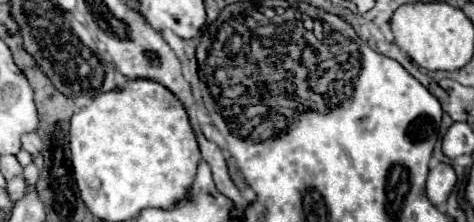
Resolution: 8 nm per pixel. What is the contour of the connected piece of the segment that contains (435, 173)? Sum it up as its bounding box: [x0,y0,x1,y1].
[426,164,456,206]

